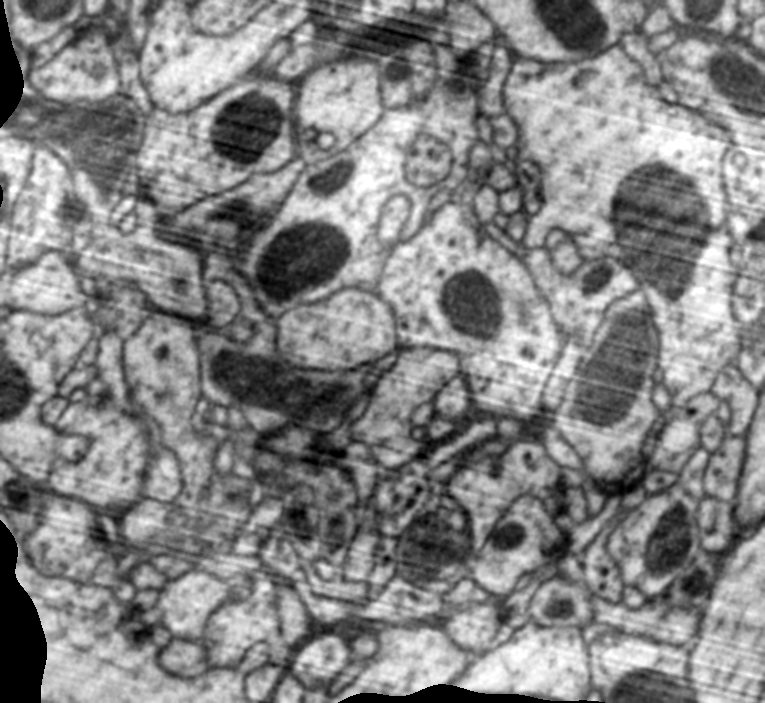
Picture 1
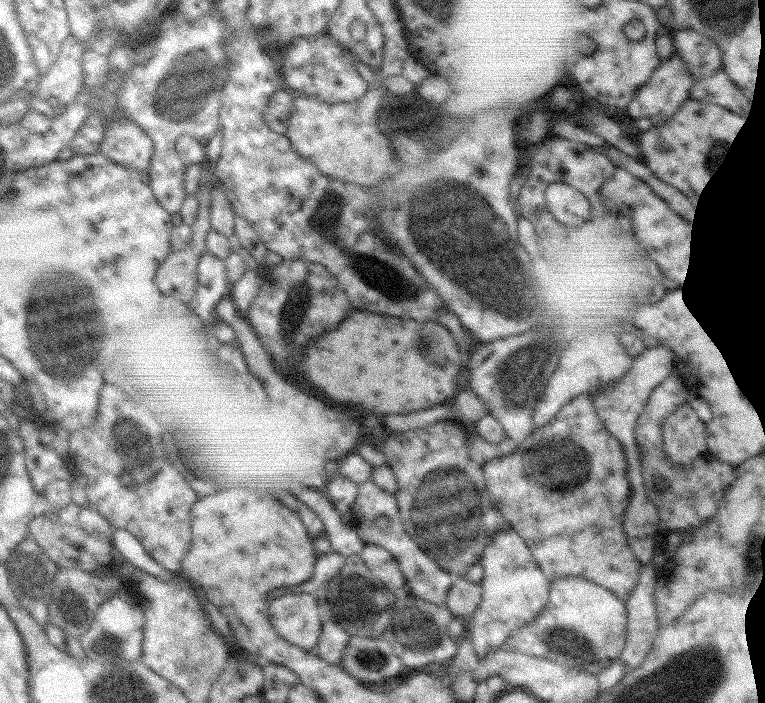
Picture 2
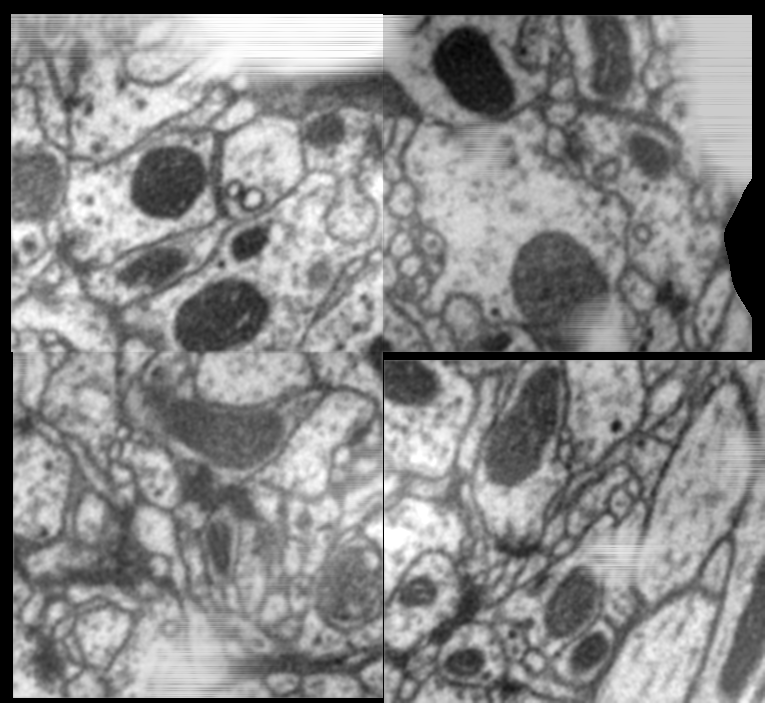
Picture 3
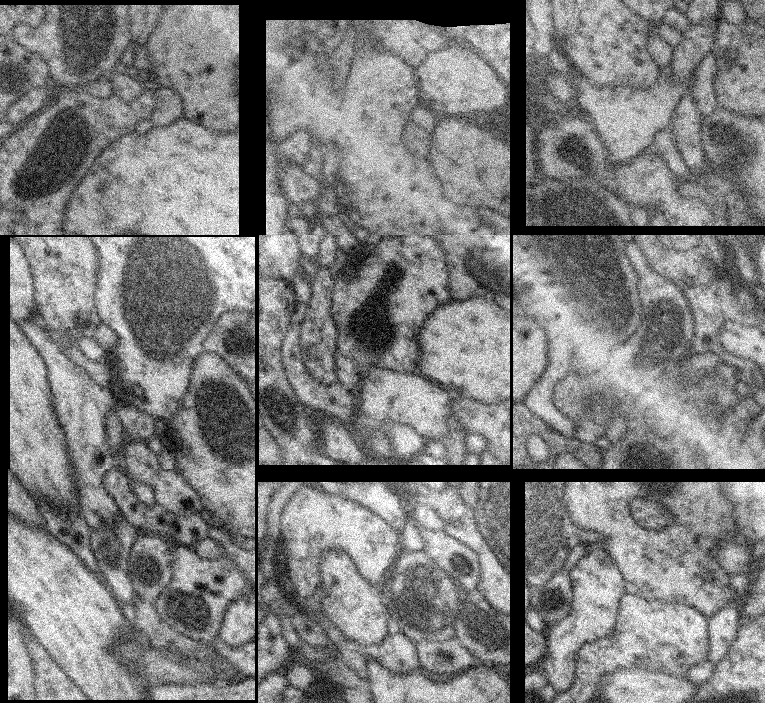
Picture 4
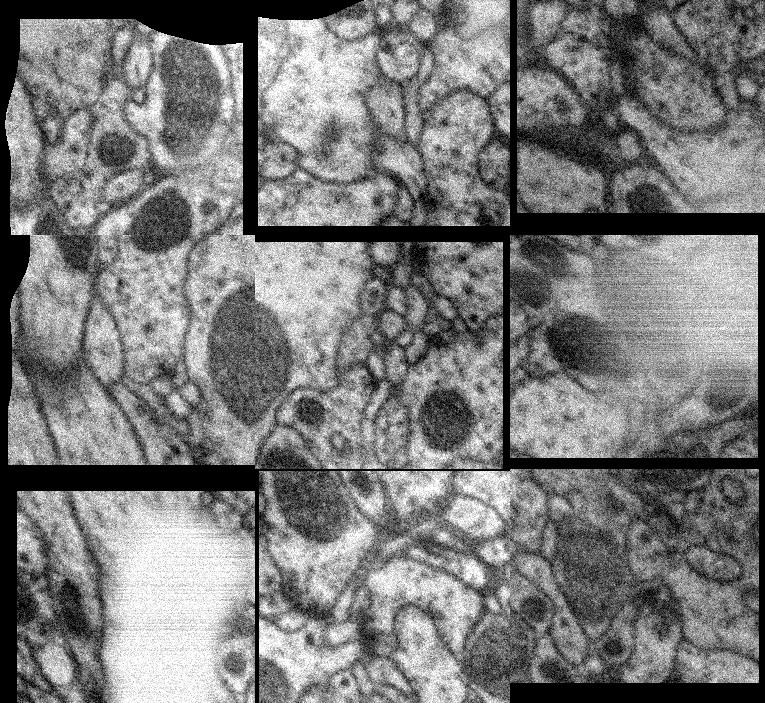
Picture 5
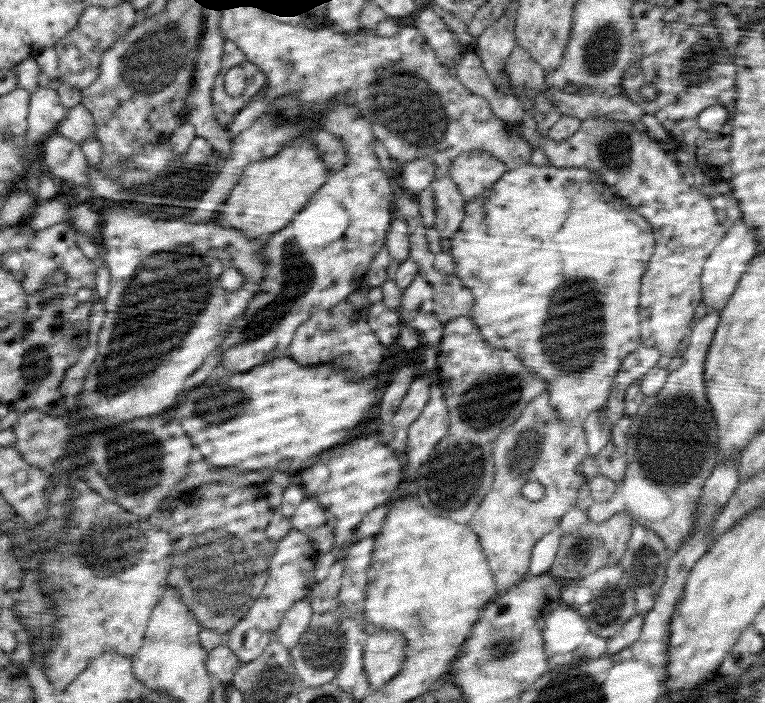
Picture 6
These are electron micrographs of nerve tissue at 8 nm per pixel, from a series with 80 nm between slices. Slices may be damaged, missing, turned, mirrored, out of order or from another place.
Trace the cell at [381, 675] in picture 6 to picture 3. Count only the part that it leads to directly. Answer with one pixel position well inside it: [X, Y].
[432, 597]

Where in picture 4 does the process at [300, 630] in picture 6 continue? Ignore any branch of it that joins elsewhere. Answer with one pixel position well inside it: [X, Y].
[462, 563]

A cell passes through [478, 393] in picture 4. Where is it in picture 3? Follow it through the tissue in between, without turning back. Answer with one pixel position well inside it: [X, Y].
[251, 372]

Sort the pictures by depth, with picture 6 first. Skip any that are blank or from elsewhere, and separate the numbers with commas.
6, 2, 4, 5, 1, 3

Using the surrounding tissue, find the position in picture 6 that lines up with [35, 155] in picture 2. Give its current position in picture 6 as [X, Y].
[571, 159]

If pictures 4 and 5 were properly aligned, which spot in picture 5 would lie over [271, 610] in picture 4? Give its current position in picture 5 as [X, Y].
[350, 669]

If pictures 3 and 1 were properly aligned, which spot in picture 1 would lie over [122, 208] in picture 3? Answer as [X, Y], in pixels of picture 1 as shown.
[195, 157]

